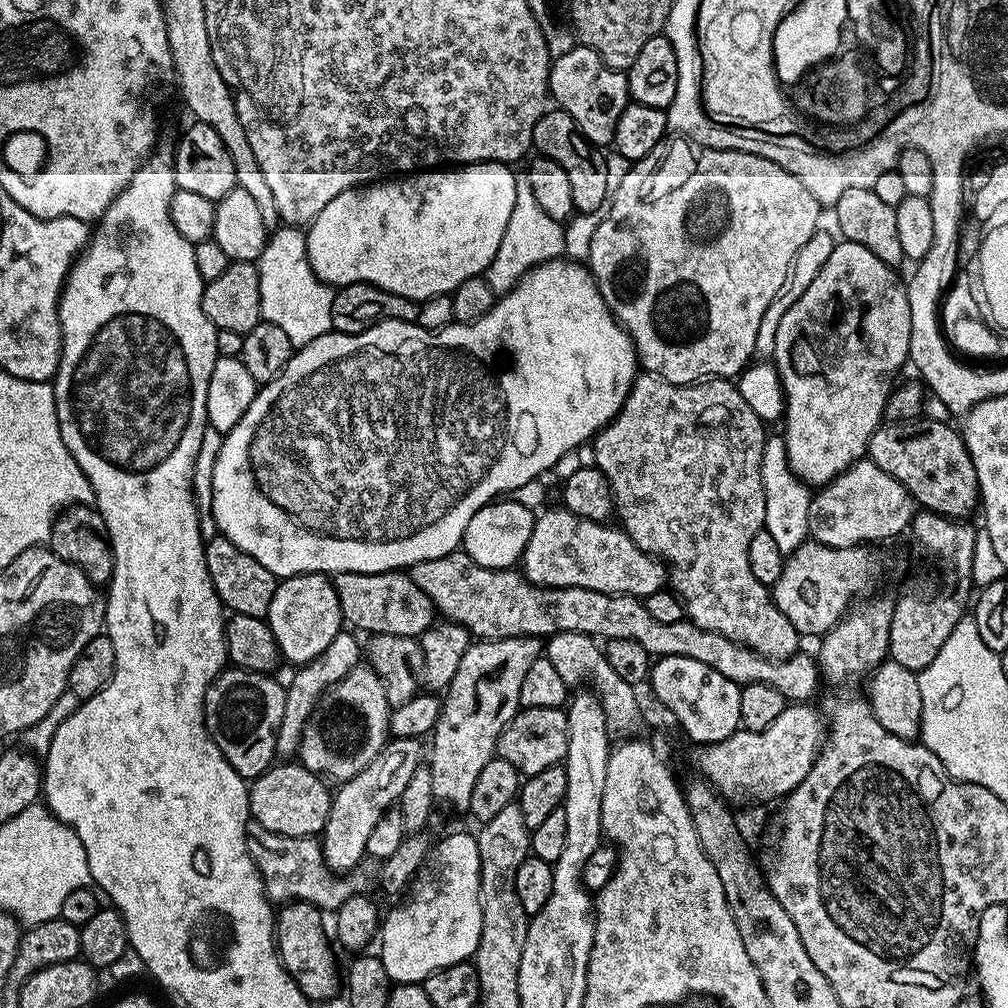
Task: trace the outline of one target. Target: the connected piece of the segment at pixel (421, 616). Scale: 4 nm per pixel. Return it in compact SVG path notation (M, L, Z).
M407 571L394 572L337 572L334 576L338 606L344 615L344 624L361 628L367 634L398 634L420 637L437 619L430 598L414 586Z

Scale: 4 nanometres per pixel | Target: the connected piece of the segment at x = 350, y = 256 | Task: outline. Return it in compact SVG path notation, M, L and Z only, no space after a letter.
M498 164L440 166L435 170L417 170L411 174L397 175L395 178L381 178L371 184L361 184L359 188L347 188L342 194L338 194L338 198L326 202L326 206L322 206L320 213L307 225L306 250L310 266L318 279L333 286L373 284L390 294L402 294L402 298L410 298L417 302L449 295L455 288L462 286L462 282L481 275L485 267L494 262L494 254L498 254L498 246L502 242L502 232L506 230L506 225L510 222L510 213L514 211L517 173L512 171L511 167Z

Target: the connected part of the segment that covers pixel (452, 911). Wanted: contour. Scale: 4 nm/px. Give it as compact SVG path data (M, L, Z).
M452 832L449 836L444 836L440 841L431 845L428 858L424 862L424 867L416 873L410 887L407 889L406 895L399 901L401 902L397 908L389 910L388 914L383 917L378 933L378 955L382 966L386 966L386 974L390 974L390 978L396 984L420 984L430 974L434 974L438 970L442 970L446 966L454 966L455 964L463 964L471 961L478 950L478 938L482 938L482 906L480 905L480 855L478 854L478 842L473 833L468 832Z

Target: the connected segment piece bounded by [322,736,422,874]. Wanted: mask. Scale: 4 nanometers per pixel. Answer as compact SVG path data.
M405 736L392 738L377 754L372 762L356 777L343 781L340 789L335 789L322 833L324 860L336 874L347 874L357 867L360 859L366 856L366 841L378 818L399 801L402 790L410 783L414 770L422 766L420 760L420 740L411 740Z

